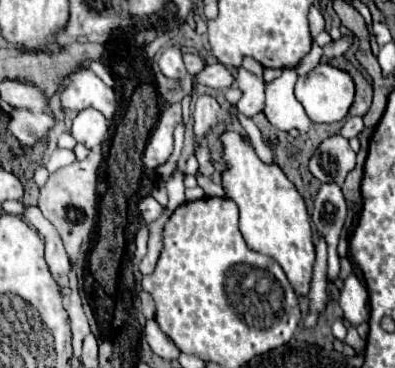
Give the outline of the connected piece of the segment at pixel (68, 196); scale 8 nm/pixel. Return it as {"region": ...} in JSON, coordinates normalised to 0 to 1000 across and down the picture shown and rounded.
{"region":[[[256,405],[225,410],[225,421],[210,438],[190,438],[159,459],[139,465],[99,530],[94,563],[149,628],[180,720],[190,720],[205,655],[215,644],[225,644],[225,633],[241,617],[241,595],[246,595],[246,465],[251,465],[256,438],[261,438]]]}

